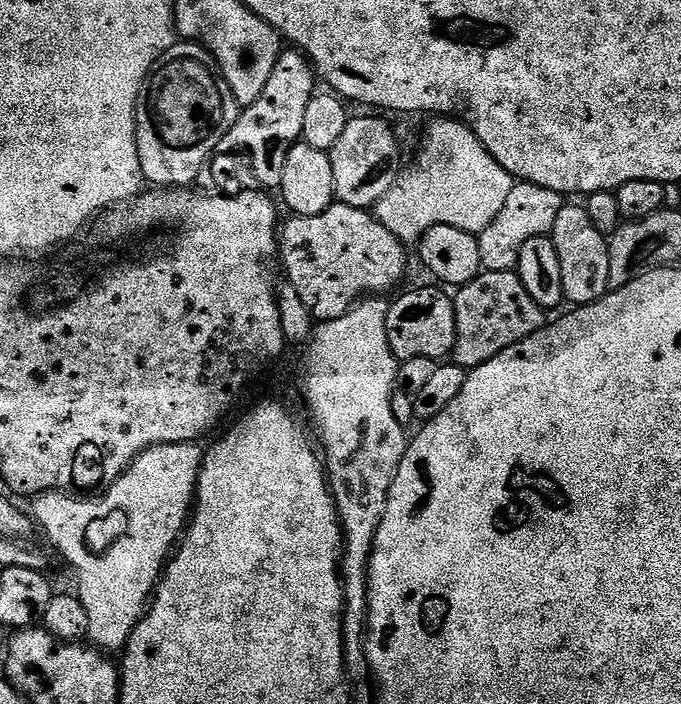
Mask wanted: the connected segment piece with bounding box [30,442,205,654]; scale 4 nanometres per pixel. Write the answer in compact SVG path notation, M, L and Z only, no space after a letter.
M196 442L155 444L140 453L114 483L107 485L103 494L96 494L91 498L65 494L63 491L46 492L35 497L33 504L36 505L30 508L31 515L39 531L41 528L48 535L49 542L64 555L65 562L76 571L76 580L80 583L78 595L82 606L86 606L86 615L90 617L87 639L105 653L119 653L127 646L130 634L146 615L160 577L178 541L183 537L194 512L196 483L204 461L205 449L199 448L200 446Z

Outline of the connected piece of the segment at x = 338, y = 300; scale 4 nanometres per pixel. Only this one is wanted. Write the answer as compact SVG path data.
M333 202L322 214L313 216L292 216L283 221L282 231L278 236L278 256L284 259L284 272L287 283L298 290L298 298L306 302L317 321L342 318L361 300L373 294L384 294L387 288L392 288L404 276L405 245L382 226L371 211L346 206Z

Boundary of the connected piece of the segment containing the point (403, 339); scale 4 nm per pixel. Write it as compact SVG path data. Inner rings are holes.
M439 287L416 288L389 303L386 314L386 338L397 361L410 358L430 358L437 362L449 359L456 345L453 297ZM437 288L437 289L436 289Z

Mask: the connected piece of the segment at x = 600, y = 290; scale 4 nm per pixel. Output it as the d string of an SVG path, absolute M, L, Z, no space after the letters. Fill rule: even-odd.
M565 203L550 233L554 250L558 250L558 263L562 266L562 290L569 305L593 304L608 295L610 289L610 254L608 240L590 222L590 214L579 203Z

